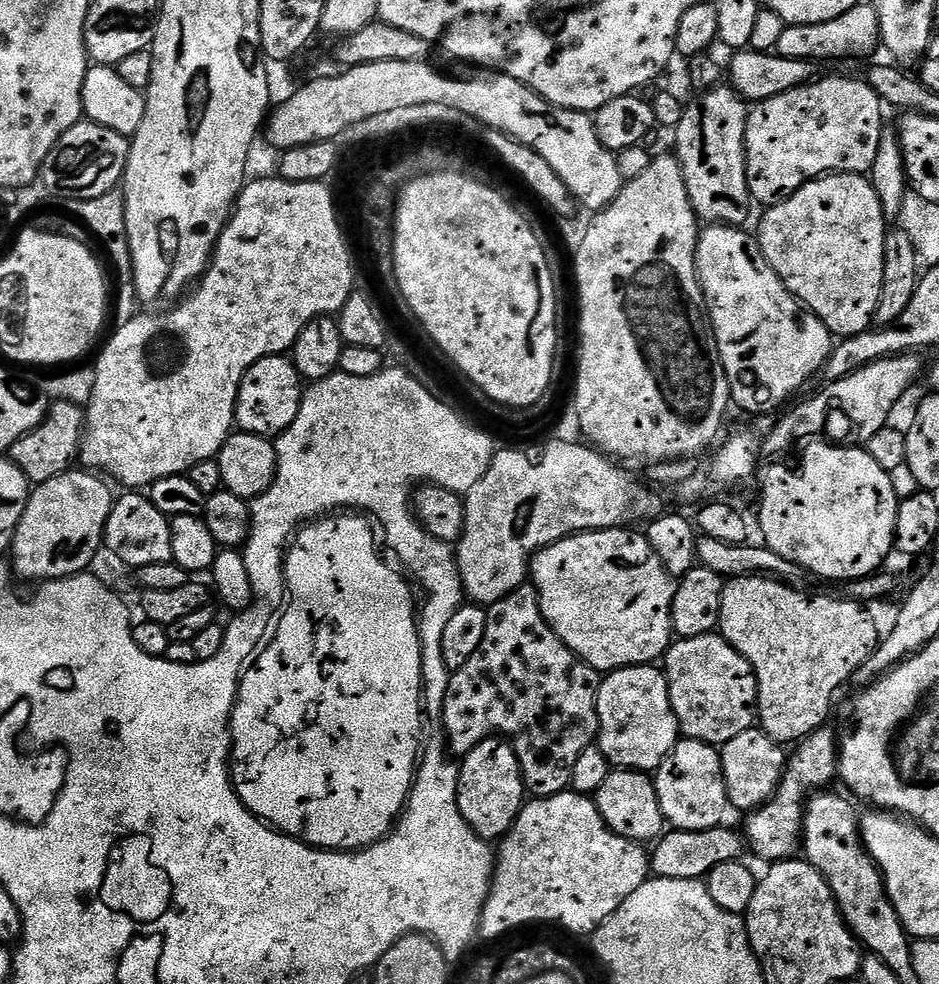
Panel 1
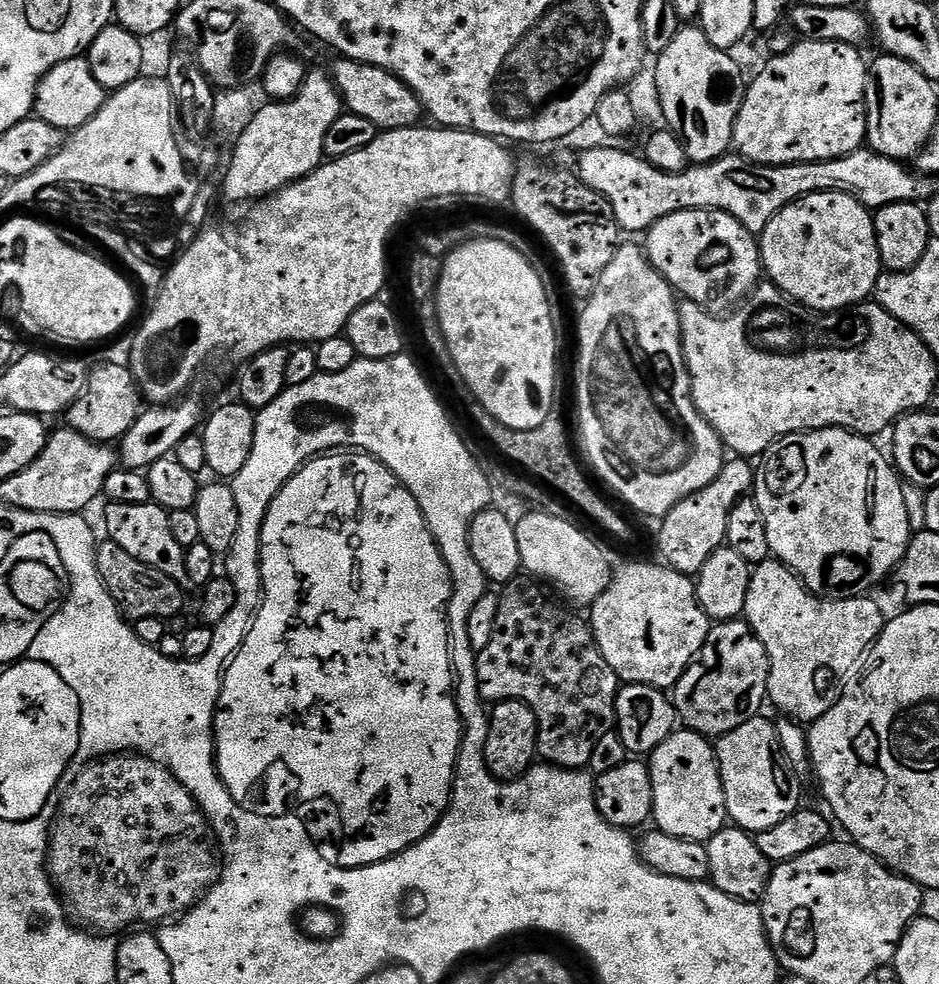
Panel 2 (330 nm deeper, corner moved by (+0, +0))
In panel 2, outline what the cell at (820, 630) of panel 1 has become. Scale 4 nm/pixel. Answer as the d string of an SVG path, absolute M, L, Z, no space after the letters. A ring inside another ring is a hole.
M775 558L763 560L752 568L743 619L751 626L752 633L762 642L768 655L767 699L780 714L797 722L814 722L839 704L846 687L843 680L861 667L868 649L876 643L886 623L883 610L868 599L872 598L821 598L809 592L800 583L799 576Z

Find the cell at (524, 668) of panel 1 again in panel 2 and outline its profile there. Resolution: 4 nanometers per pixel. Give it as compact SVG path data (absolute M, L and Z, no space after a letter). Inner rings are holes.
M517 578L503 585L502 591L499 593L498 622L494 622L494 634L490 638L490 642L486 642L484 649L476 653L480 699L484 702L488 702L488 700L492 700L491 702L520 700L526 706L530 706L536 719L536 750L539 759L557 768L584 770L588 768L590 754L594 754L594 746L598 743L598 738L602 738L602 734L613 731L616 723L616 695L620 692L622 681L614 674L614 670L610 670L610 662L606 662L606 658L602 658L602 654L596 649L596 639L592 637L591 627L585 621L583 624L574 613L559 608L539 587L543 588L539 583L528 578Z

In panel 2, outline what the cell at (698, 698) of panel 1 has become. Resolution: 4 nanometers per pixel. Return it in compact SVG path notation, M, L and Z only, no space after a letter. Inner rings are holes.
M743 619L716 622L708 629L708 637L682 674L674 689L674 703L679 723L685 729L694 731L705 738L719 738L730 730L738 730L742 722L761 715L768 695L768 655L762 642L752 633L752 628Z

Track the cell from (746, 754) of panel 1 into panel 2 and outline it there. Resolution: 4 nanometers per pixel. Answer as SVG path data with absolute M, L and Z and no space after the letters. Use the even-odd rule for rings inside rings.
M764 714L753 716L751 720L742 722L738 730L730 730L725 736L719 737L714 744L716 763L720 765L720 777L724 787L729 821L735 827L753 834L770 830L770 826L778 826L782 818L790 818L790 814L794 814L802 804L800 788L796 785L797 777L790 771L784 754L780 751L775 723L771 719L768 721L766 716Z

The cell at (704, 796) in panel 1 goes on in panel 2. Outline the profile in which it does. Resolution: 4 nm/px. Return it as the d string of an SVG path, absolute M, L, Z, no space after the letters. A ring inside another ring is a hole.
M691 730L673 732L666 738L666 742L662 742L651 752L650 771L654 790L652 820L659 831L678 838L706 842L714 838L714 834L721 832L729 823L724 787L720 777L720 765L716 763L713 745L705 737Z

